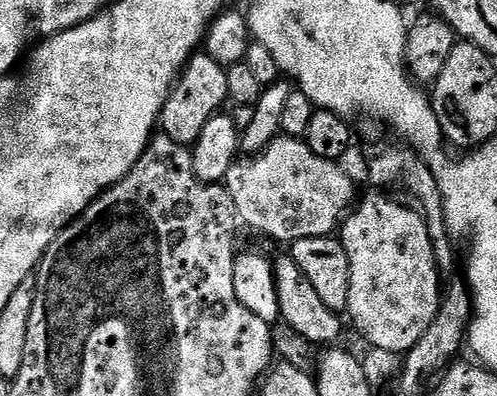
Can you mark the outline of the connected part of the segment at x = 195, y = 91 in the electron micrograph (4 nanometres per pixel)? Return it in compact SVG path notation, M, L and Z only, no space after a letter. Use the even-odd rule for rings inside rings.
M198 51L189 58L169 93L161 112L160 132L175 139L175 143L191 147L199 139L199 135L203 135L203 127L207 127L207 123L211 123L211 119L226 108L228 101L226 66L211 59L205 51Z

